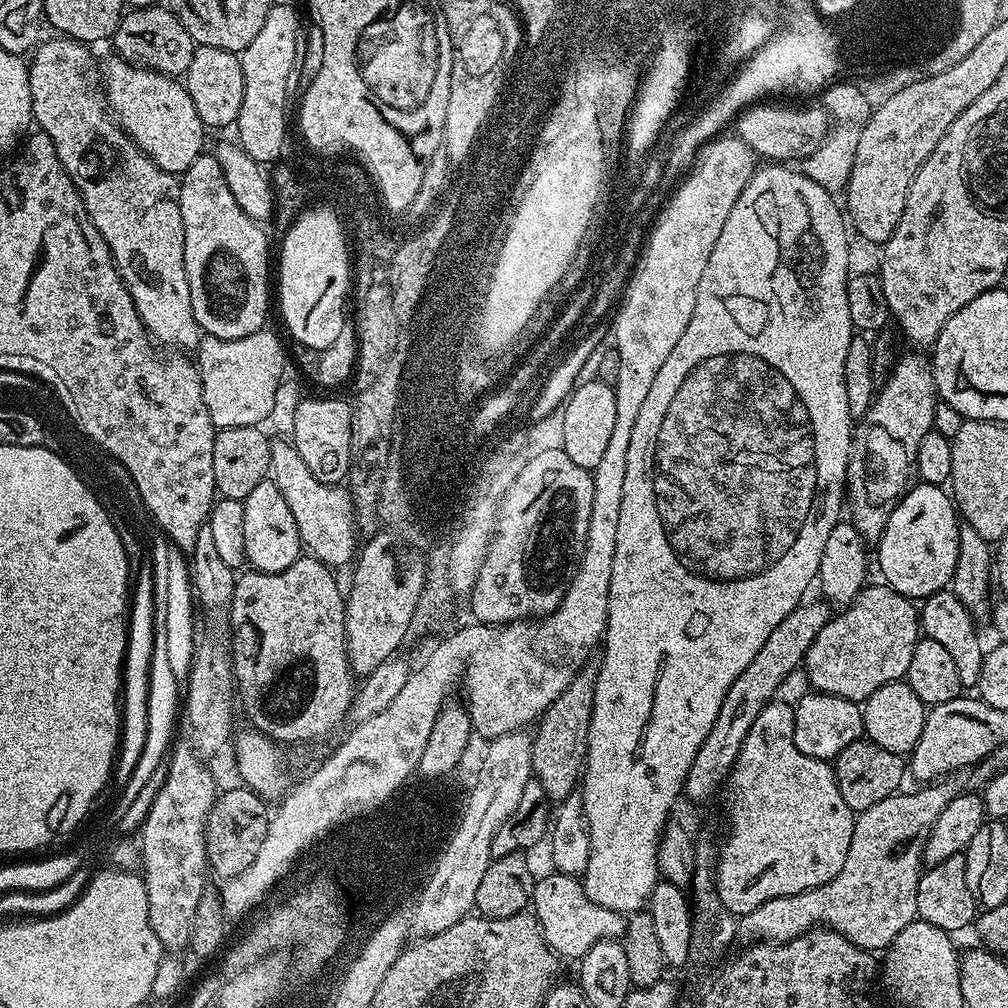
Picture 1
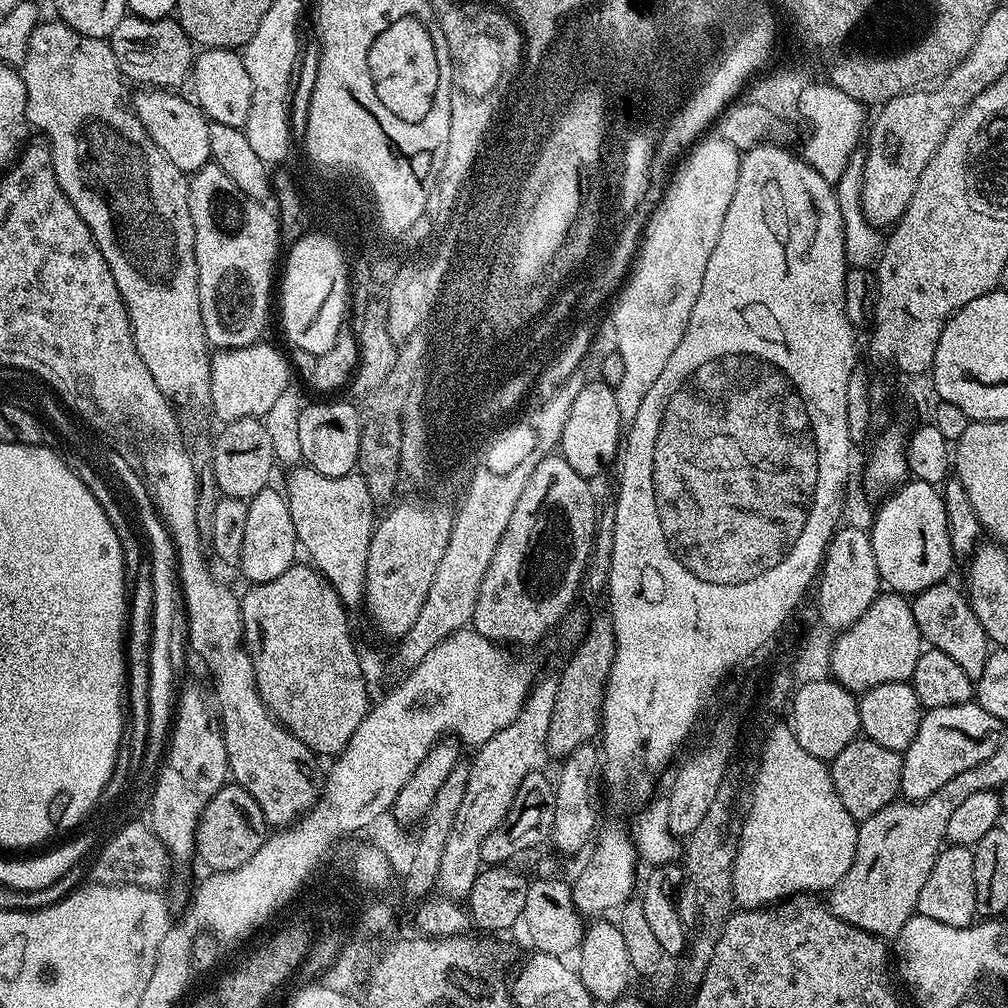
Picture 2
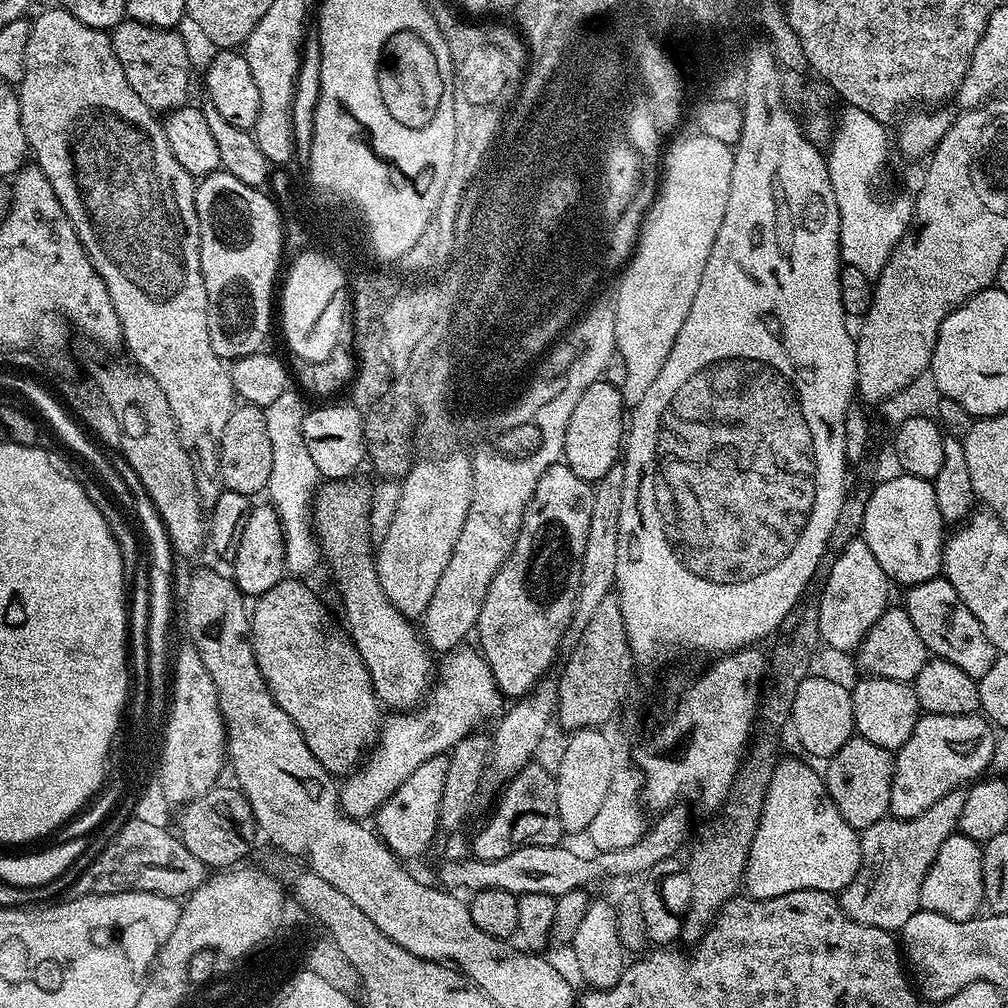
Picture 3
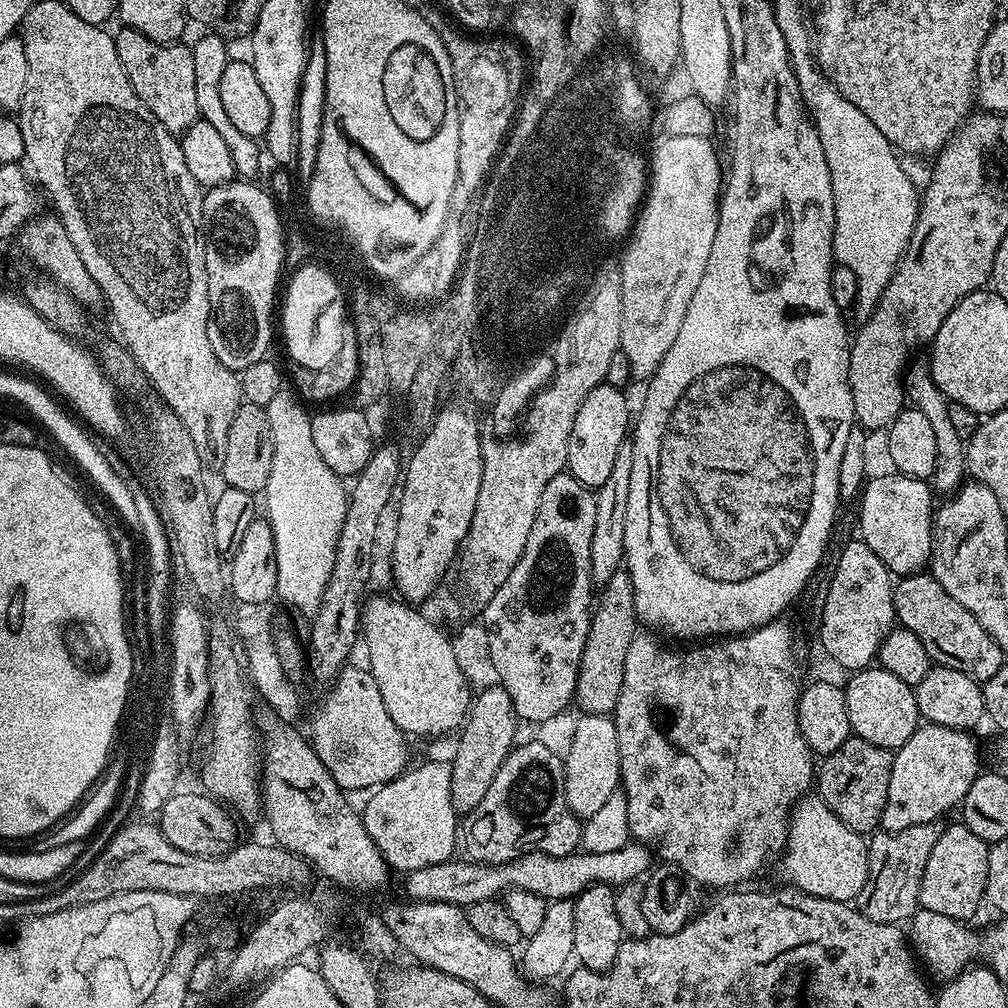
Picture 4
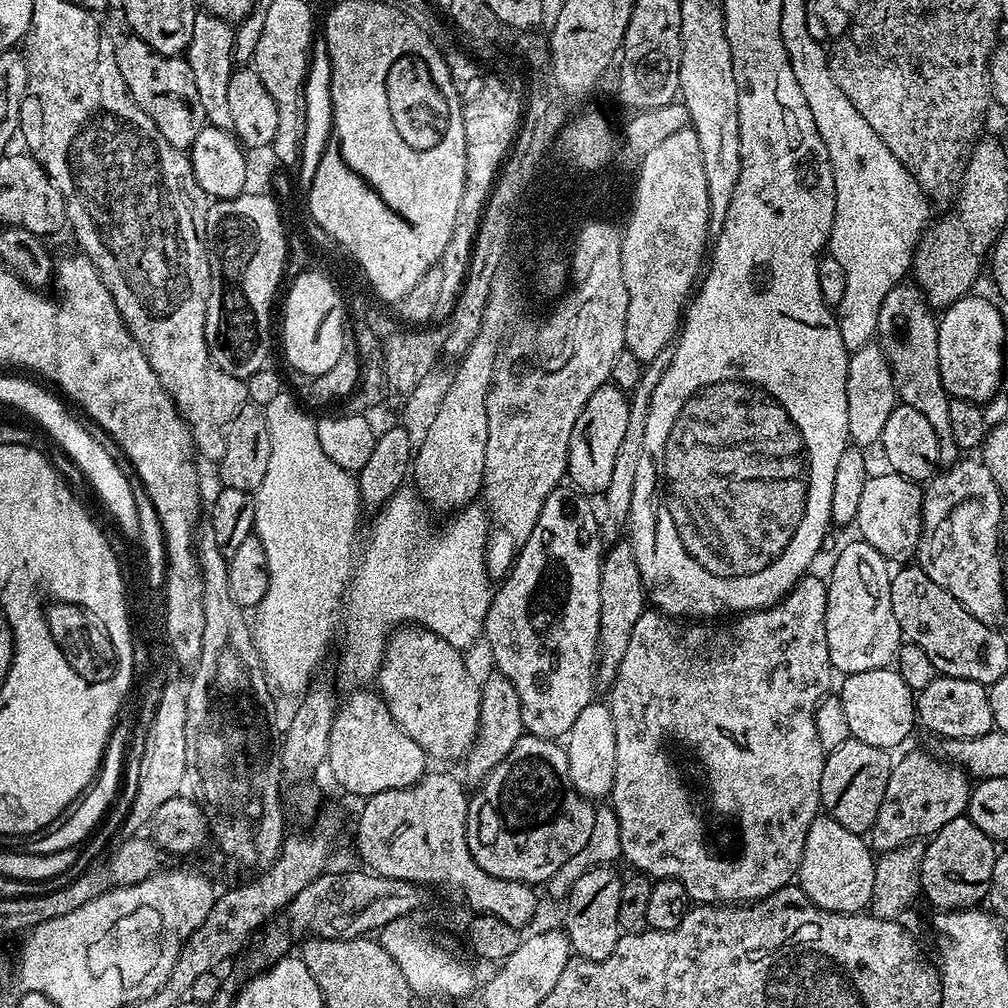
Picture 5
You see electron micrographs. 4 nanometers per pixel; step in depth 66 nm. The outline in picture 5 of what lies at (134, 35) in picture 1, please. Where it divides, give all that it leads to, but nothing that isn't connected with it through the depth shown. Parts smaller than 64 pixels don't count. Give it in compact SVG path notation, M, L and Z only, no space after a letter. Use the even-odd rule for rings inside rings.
M131 34L117 48L114 55L118 62L118 70L138 106L150 114L154 126L158 126L158 134L170 142L170 146L181 150L191 149L198 138L198 130L206 127L202 102L198 102L198 85L194 82L194 70L190 70L187 59L183 55L167 56L158 54L146 42L142 42Z

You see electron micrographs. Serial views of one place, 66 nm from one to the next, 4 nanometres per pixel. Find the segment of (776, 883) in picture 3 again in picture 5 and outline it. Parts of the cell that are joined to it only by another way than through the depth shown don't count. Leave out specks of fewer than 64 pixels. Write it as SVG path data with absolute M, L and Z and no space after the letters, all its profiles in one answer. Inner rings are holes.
M826 814L817 815L808 831L798 880L819 908L827 912L863 913L872 902L875 869L876 856L864 836L838 826Z

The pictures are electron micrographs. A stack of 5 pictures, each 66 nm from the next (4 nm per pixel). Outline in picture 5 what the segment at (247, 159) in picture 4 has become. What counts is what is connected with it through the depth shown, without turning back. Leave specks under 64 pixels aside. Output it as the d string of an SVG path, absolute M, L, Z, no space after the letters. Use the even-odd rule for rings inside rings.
M203 10L194 18L194 34L188 43L186 59L194 70L194 82L198 85L198 102L202 102L204 119L211 127L231 129L228 90L236 60L236 29L229 21Z

